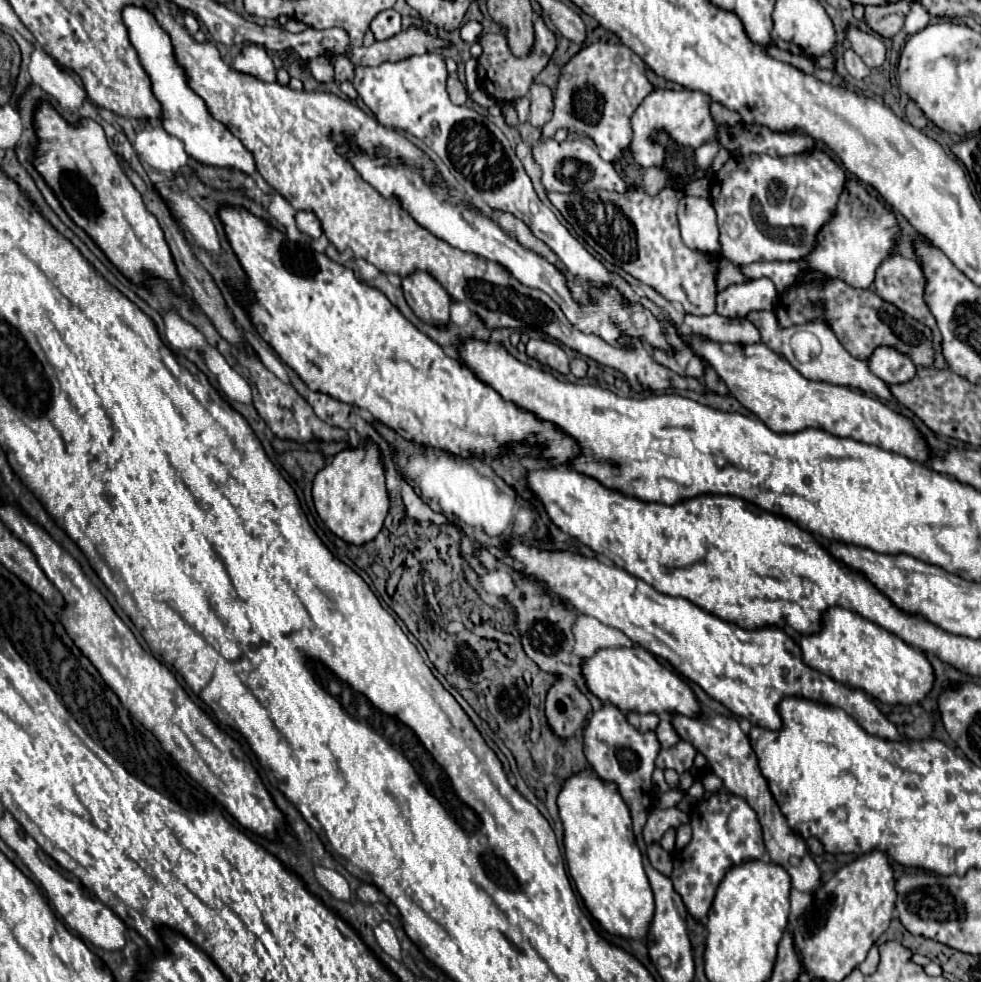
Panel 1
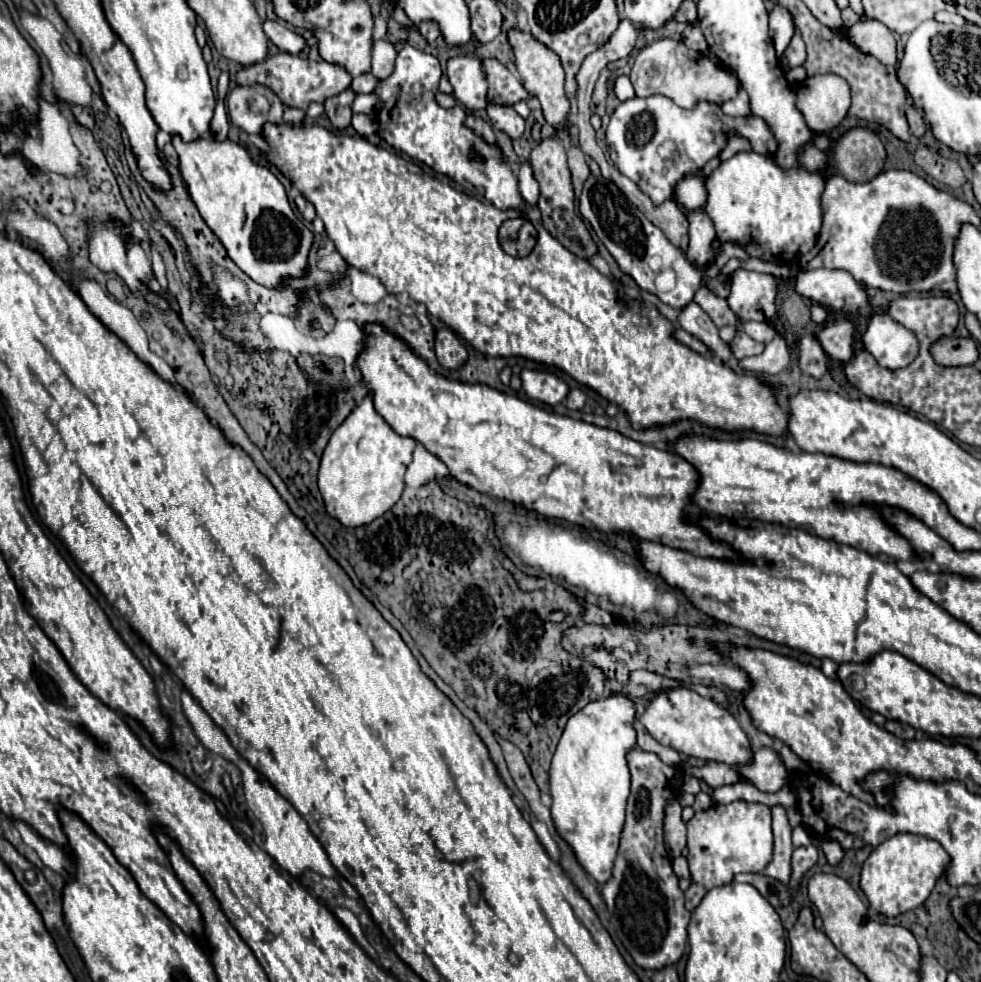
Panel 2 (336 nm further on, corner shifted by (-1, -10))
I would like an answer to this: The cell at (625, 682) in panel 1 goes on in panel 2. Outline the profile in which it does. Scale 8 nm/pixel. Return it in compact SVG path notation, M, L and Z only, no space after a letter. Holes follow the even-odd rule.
M686 686L664 688L656 692L648 706L638 714L638 720L644 724L644 728L650 732L654 740L686 756L724 762L730 766L746 764L752 758L748 736L744 734L736 718L716 702L702 698L698 692Z

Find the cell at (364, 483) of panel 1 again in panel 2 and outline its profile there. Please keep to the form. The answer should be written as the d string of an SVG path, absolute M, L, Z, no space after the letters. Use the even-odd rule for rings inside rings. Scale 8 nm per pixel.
M366 396L364 402L358 408L354 408L350 416L342 422L342 426L332 434L322 454L320 472L318 472L318 488L324 500L326 512L332 518L336 518L342 526L350 526L350 528L368 526L370 522L386 514L400 500L400 494L404 490L404 472L412 460L414 446L416 442L412 438L404 438L388 426L388 422L374 410L372 398Z

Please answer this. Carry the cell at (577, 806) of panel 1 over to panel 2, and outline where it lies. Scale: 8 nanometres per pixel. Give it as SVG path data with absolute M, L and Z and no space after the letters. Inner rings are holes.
M618 694L590 702L574 714L558 742L550 768L552 820L556 832L572 848L578 864L596 884L612 878L614 860L624 828L626 800L630 794L630 772L626 750L634 748L636 704Z

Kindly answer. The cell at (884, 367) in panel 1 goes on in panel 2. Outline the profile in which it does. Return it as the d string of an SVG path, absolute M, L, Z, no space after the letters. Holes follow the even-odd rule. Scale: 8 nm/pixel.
M888 314L872 316L862 342L876 362L888 370L906 368L918 356L916 336L902 324L894 322Z

